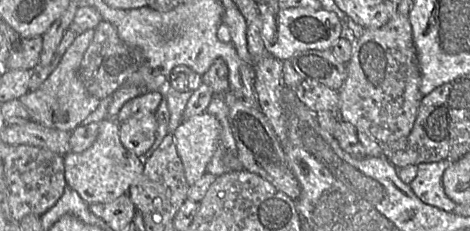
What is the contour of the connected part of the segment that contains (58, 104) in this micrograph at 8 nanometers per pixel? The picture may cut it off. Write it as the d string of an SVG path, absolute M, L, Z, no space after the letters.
M93 29L78 34L63 55L58 66L43 84L37 90L29 90L19 98L28 111L31 120L49 128L72 133L99 106L100 99L88 92L80 78L81 62L93 36Z

